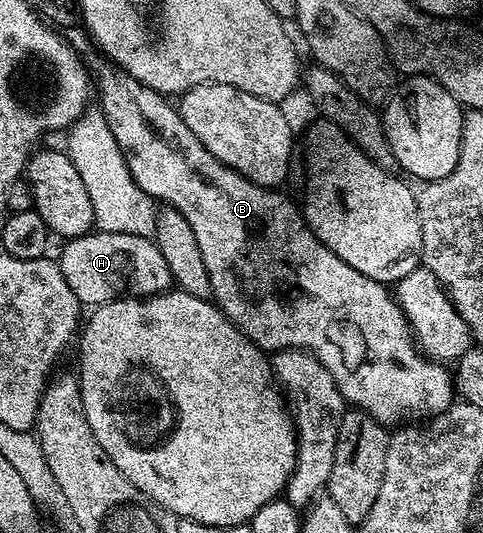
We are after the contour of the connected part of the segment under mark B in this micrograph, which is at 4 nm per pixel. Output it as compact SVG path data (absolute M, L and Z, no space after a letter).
M97 57L91 63L88 63L89 70L92 72L92 83L96 88L96 103L102 112L104 121L108 129L112 129L112 137L116 137L116 145L126 158L128 169L136 181L136 185L151 199L167 207L175 207L188 221L193 235L196 237L196 245L200 245L200 257L204 257L204 269L208 271L208 281L212 281L213 302L222 310L230 320L235 323L242 332L247 335L257 347L262 348L267 353L275 351L285 351L287 349L301 349L311 353L323 353L322 351L346 351L346 383L344 379L344 398L351 408L366 411L383 425L406 425L411 421L425 421L433 416L447 411L451 403L455 402L456 392L454 390L454 380L451 372L443 364L429 359L420 350L415 338L414 332L410 330L410 324L406 322L406 315L402 312L402 306L398 304L397 298L392 294L391 288L385 283L377 283L372 277L364 277L364 273L356 273L352 265L340 261L332 249L328 249L319 239L314 236L310 226L306 224L303 212L294 208L294 203L289 199L289 194L281 195L281 190L261 187L252 181L248 181L236 169L221 163L184 125L181 115L178 113L177 106L167 96L159 91L153 91L148 85L136 81L127 73L119 69L113 62L105 58Z

